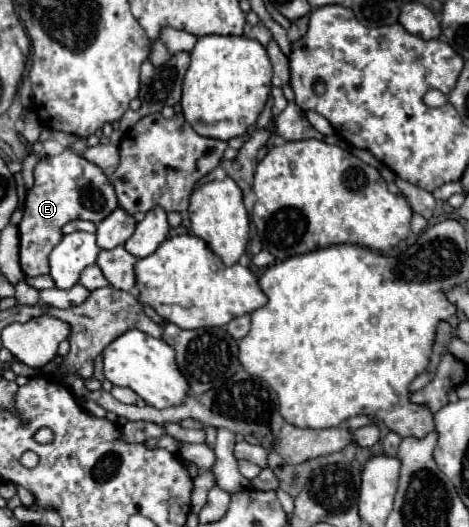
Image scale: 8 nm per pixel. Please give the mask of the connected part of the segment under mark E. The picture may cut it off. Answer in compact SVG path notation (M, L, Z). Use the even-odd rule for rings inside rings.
M66 149L60 155L44 157L38 161L34 169L34 187L26 197L24 217L18 225L20 229L20 267L24 275L46 275L48 271L48 255L54 245L62 239L62 225L84 219L92 223L100 223L118 207L118 199L114 187L106 179L106 175L92 163L88 163L82 155L76 155L72 149Z

